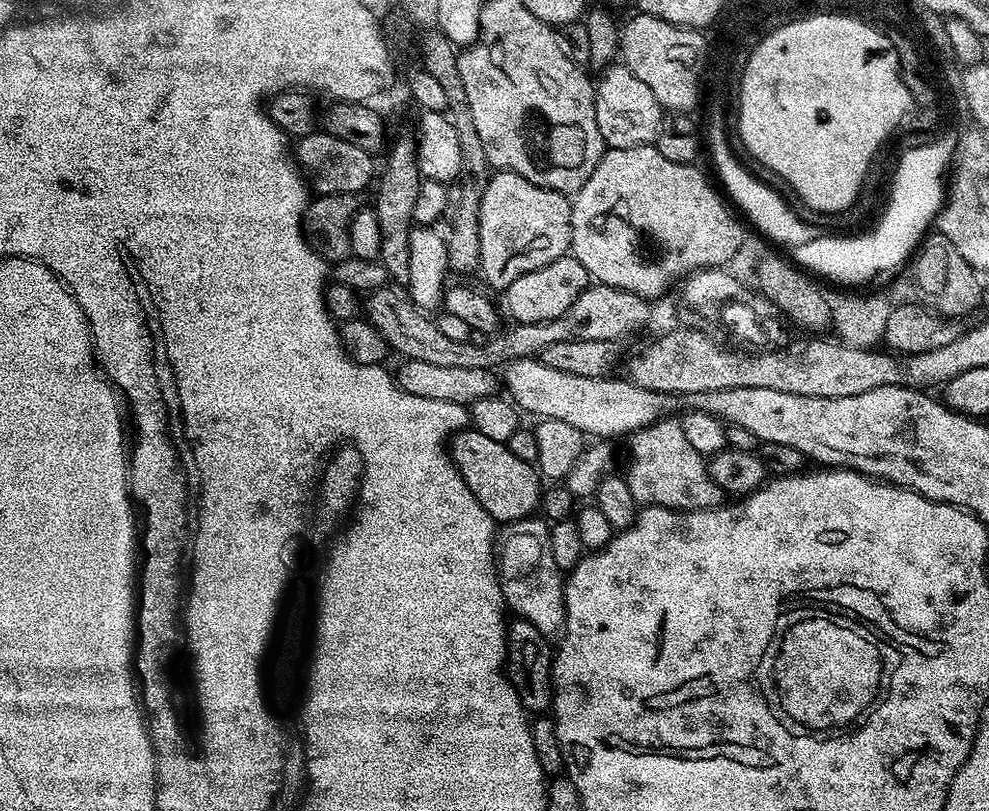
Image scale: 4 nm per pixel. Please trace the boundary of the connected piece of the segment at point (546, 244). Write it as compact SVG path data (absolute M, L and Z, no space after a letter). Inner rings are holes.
M497 171L493 175L492 180L486 186L486 194L482 194L482 202L480 203L480 267L479 275L484 275L485 280L492 288L503 290L510 286L510 282L514 282L514 278L522 278L522 274L530 274L534 270L538 270L542 266L546 266L550 262L557 260L559 256L565 255L572 247L572 200L565 193L555 192L549 188L542 186L534 186L534 182L526 182L526 178L522 178L513 172Z

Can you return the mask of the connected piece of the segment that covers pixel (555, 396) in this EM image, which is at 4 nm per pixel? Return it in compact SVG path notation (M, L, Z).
M539 358L510 361L502 368L503 387L504 384L508 387L507 395L521 413L567 422L588 438L628 438L671 413L668 411L672 408L673 397L669 393L646 390L627 378L611 380L610 377L608 374L583 376L554 370L554 366L546 366Z

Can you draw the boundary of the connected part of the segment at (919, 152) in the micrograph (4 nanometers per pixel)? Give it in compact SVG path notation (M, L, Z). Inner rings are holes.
M940 134L929 145L899 153L896 177L892 180L892 197L887 197L888 209L877 222L879 231L859 240L840 240L836 234L824 234L824 244L812 244L812 248L793 247L791 259L803 271L816 278L825 276L836 286L864 286L864 277L876 273L876 268L888 268L888 264L896 266L896 260L902 260L900 256L908 260L904 252L912 256L917 251L922 234L929 231L928 223L937 219L946 199L945 176L956 155L956 141L955 137Z

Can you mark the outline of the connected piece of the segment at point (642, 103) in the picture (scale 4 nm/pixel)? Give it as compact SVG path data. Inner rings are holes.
M623 62L609 64L599 76L594 84L596 117L605 145L608 148L633 148L639 144L652 144L660 129L662 109L650 86L641 82L638 74L631 72Z

